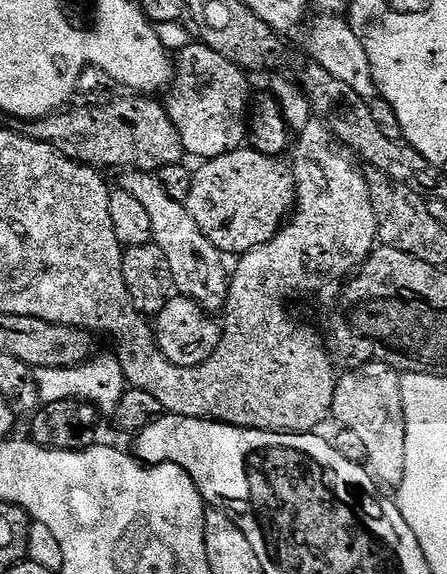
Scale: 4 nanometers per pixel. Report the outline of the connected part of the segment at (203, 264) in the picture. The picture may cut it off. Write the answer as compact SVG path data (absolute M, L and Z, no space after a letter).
M126 171L121 174L120 188L128 191L144 203L148 210L148 216L152 218L152 229L154 231L153 244L168 255L168 265L172 267L172 279L175 290L181 296L190 297L197 305L201 305L207 311L214 309L225 310L230 296L230 282L232 280L231 270L226 270L227 258L210 242L208 235L200 231L196 219L186 210L185 204L178 201L166 190L161 176L154 173L141 171Z

